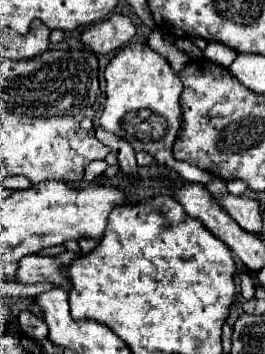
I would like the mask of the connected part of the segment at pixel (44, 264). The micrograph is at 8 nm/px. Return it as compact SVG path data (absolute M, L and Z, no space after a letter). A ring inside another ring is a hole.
M64 251L58 257L42 257L42 255L26 255L16 271L18 283L38 283L38 281L50 281L54 285L66 285L68 277L60 271L62 265L70 265L70 261L76 257L76 253Z

